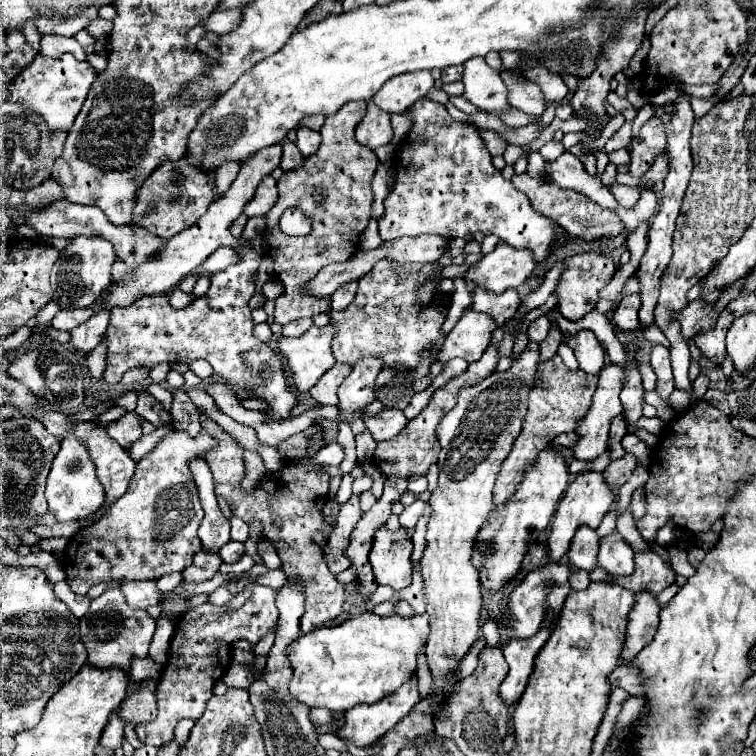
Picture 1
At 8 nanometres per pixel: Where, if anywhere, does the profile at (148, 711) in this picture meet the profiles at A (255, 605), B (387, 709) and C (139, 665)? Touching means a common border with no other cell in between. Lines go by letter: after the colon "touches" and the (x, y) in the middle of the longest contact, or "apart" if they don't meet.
A: touches (156, 707)
B: apart
C: touches (148, 678)

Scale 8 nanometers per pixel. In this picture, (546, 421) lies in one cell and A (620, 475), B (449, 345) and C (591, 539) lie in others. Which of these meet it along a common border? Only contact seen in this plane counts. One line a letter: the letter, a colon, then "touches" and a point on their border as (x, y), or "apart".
A: apart
B: apart
C: apart

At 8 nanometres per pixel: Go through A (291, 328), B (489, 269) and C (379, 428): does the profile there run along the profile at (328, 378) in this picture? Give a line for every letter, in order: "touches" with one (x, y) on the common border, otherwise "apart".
A: apart
B: apart
C: apart

